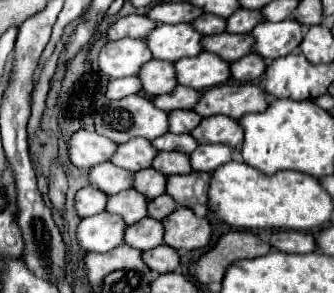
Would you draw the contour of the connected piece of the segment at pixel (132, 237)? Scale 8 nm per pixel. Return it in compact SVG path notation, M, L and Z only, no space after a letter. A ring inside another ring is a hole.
M142 218L140 222L126 226L124 244L138 248L138 250L150 250L154 246L164 244L162 242L162 222L152 218Z

